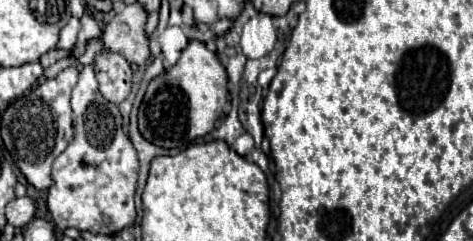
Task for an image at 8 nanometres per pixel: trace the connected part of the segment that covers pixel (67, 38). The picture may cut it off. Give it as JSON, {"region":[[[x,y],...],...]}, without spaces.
{"region":[[[73,17],[63,29],[61,29],[61,35],[59,35],[59,43],[57,47],[73,47],[75,45],[75,39],[77,39],[77,33],[79,33],[79,19]]]}

